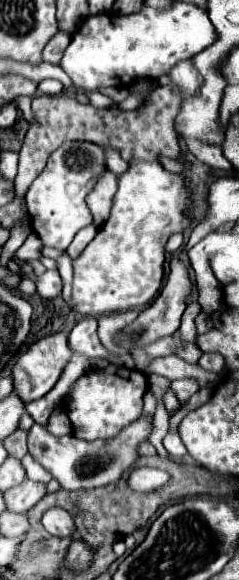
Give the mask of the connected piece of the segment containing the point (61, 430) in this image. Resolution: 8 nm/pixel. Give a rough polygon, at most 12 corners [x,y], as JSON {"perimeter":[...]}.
{"perimeter":[[58,406],[48,418],[46,430],[52,436],[66,436],[72,424]]}

